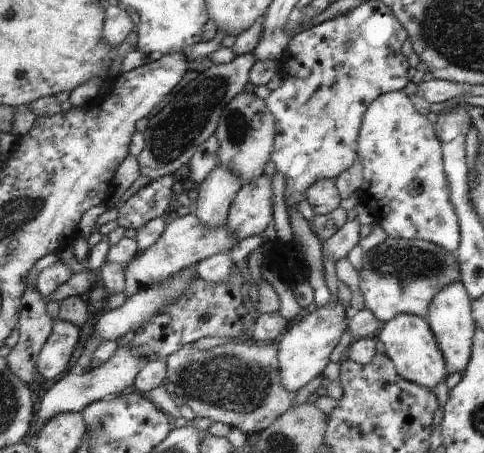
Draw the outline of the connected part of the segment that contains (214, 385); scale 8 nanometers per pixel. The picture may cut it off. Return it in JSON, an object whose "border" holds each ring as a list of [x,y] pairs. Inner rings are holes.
{"border":[[[239,340],[210,350],[189,344],[167,363],[177,397],[197,416],[234,426],[251,436],[268,430],[298,401],[298,393],[288,391],[280,379],[279,354],[280,341],[267,344]]]}

